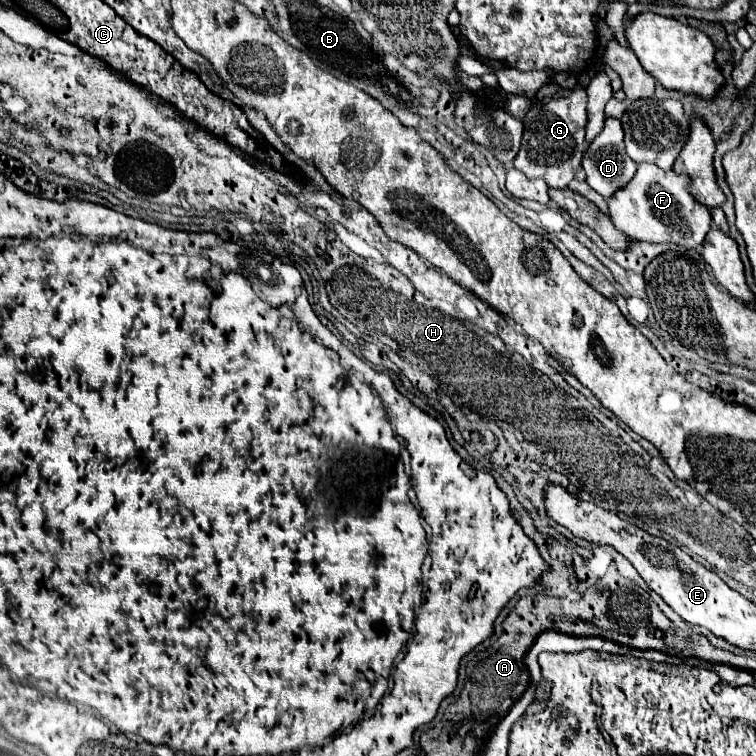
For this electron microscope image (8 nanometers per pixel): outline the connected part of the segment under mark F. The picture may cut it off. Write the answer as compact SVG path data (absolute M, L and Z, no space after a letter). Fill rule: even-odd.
M639 164L629 186L617 190L617 194L607 200L607 206L613 224L629 240L675 242L685 248L697 248L711 228L711 210L689 194L689 176L675 174L673 170L665 172L653 164Z

